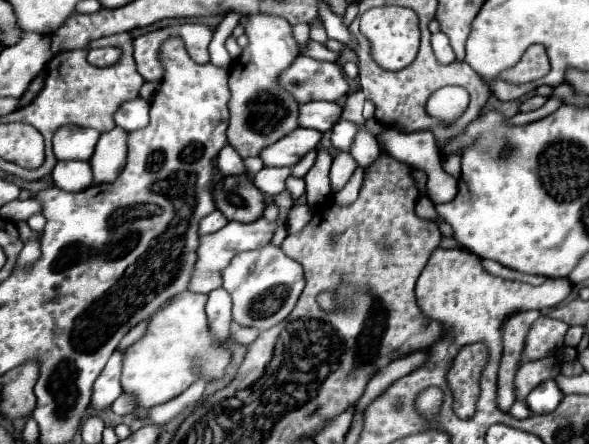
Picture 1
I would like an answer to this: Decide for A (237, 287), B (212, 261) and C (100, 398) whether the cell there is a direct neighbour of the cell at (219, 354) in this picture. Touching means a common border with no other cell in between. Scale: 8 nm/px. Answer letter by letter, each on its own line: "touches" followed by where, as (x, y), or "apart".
A: apart
B: touches (197, 292)
C: touches (121, 372)

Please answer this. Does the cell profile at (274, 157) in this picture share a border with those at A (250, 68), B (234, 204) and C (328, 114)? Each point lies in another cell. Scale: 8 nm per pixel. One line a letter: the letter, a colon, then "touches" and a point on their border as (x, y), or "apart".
A: touches (278, 140)
B: apart
C: touches (312, 128)

